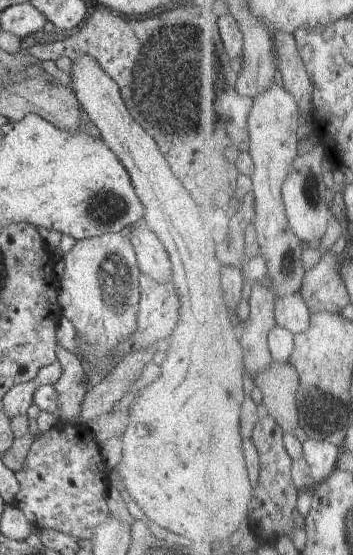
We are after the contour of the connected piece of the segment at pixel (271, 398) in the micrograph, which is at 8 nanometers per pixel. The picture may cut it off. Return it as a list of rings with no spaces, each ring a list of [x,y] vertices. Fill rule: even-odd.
[[[276,361],[268,372],[257,375],[256,385],[264,392],[264,403],[270,415],[284,426],[286,433],[293,434],[301,427],[301,373],[294,364]]]

